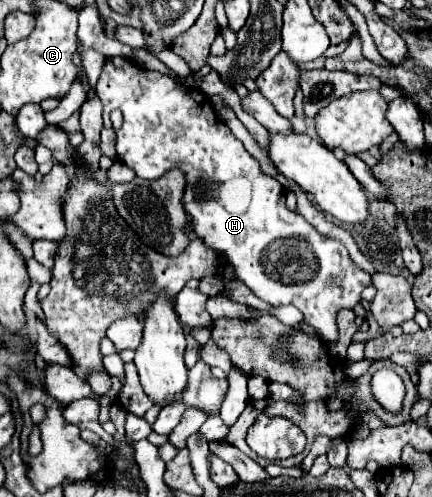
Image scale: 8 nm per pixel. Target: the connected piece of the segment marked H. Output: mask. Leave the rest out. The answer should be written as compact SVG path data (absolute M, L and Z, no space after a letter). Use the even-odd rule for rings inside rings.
M109 57L109 59L105 61L95 91L97 91L97 97L99 97L101 103L103 103L103 121L105 121L105 127L109 127L109 113L111 113L113 109L121 109L121 113L123 113L123 125L115 131L115 133L117 133L117 155L119 155L119 159L121 159L127 167L131 167L131 169L137 173L137 177L149 179L149 181L161 177L161 173L167 171L167 169L171 169L171 167L183 169L183 173L185 173L185 177L187 177L185 195L183 195L183 207L185 207L187 215L189 215L191 221L193 221L193 227L195 227L197 237L203 239L209 247L213 247L219 255L225 255L227 261L235 267L235 277L241 279L259 299L263 299L263 301L267 301L267 303L271 303L271 305L295 305L299 311L303 311L305 323L309 323L309 325L313 325L317 331L321 331L323 341L327 341L327 343L337 341L337 325L335 325L337 311L341 311L341 309L345 309L345 307L349 307L349 309L355 307L355 303L361 299L361 291L371 283L371 275L365 273L363 269L359 269L359 267L351 261L351 257L349 257L349 253L347 253L347 249L343 247L341 241L321 237L299 213L287 209L287 205L285 205L285 189L283 189L273 177L267 177L267 173L263 173L263 171L259 169L259 161L255 161L255 157L251 157L251 155L247 153L247 149L243 147L243 143L223 125L223 121L219 121L219 117L217 117L217 113L213 111L213 105L211 105L211 101L207 99L207 95L201 93L201 91L197 91L197 89L193 89L193 87L181 85L181 83L177 83L177 81L173 81L173 79L169 79L169 77L157 73L157 71L147 71L147 69L143 69L143 67L139 67L139 65L133 65L133 61L131 61L131 59L125 59L125 57Z

